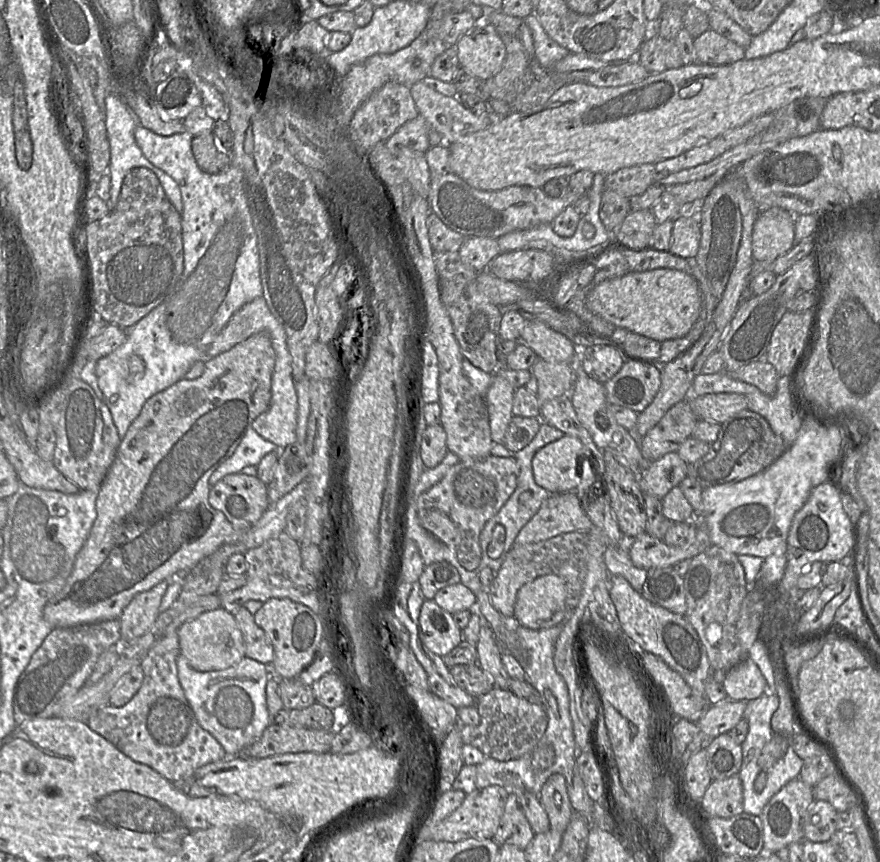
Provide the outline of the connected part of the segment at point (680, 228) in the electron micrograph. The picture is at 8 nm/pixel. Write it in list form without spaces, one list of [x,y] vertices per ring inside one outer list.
[[[690,217],[674,219],[669,252],[684,259],[694,259],[701,240],[699,223]]]

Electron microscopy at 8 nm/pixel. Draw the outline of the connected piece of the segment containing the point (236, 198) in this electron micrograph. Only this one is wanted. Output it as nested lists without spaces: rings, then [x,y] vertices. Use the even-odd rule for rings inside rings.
[[[138,125],[135,129],[135,140],[137,145],[142,150],[144,156],[157,168],[163,170],[169,176],[171,176],[179,185],[182,202],[183,202],[183,213],[182,213],[182,242],[183,242],[183,253],[184,253],[184,270],[180,280],[178,281],[175,288],[167,296],[167,298],[153,310],[151,310],[145,317],[138,321],[132,328],[126,329],[126,340],[125,342],[113,351],[108,356],[101,358],[96,362],[96,375],[98,378],[98,385],[104,395],[104,402],[110,410],[113,423],[117,428],[118,435],[120,439],[124,438],[132,422],[140,414],[143,405],[145,402],[152,397],[153,395],[166,390],[179,380],[185,378],[187,371],[192,367],[196,362],[207,362],[213,357],[209,355],[209,348],[213,343],[214,339],[222,328],[227,324],[233,314],[238,311],[242,306],[251,302],[257,297],[263,296],[263,287],[260,277],[260,257],[258,250],[258,239],[256,231],[253,225],[252,216],[250,213],[247,195],[245,191],[245,179],[242,169],[235,165],[230,165],[225,171],[222,171],[218,174],[208,174],[203,172],[193,155],[192,152],[192,139],[193,135],[189,132],[176,133],[171,136],[161,136],[151,130]],[[131,356],[139,356],[145,365],[143,373],[132,374],[129,369],[129,359]]]

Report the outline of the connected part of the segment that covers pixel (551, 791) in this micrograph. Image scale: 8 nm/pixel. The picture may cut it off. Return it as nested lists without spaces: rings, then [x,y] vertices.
[[[561,774],[550,776],[539,793],[539,799],[549,818],[550,830],[563,834],[573,815],[565,777]]]

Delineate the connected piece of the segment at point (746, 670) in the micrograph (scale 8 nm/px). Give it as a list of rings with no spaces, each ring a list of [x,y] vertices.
[[[749,657],[730,669],[722,682],[729,699],[743,702],[759,698],[766,685],[760,669]]]

